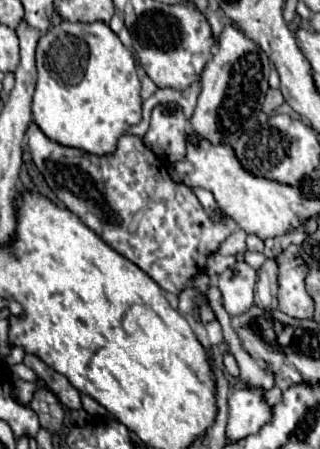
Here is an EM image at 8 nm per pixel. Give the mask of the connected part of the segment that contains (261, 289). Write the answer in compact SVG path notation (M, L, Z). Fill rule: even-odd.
M267 259L265 265L257 271L255 303L263 309L277 307L277 263L275 259Z

